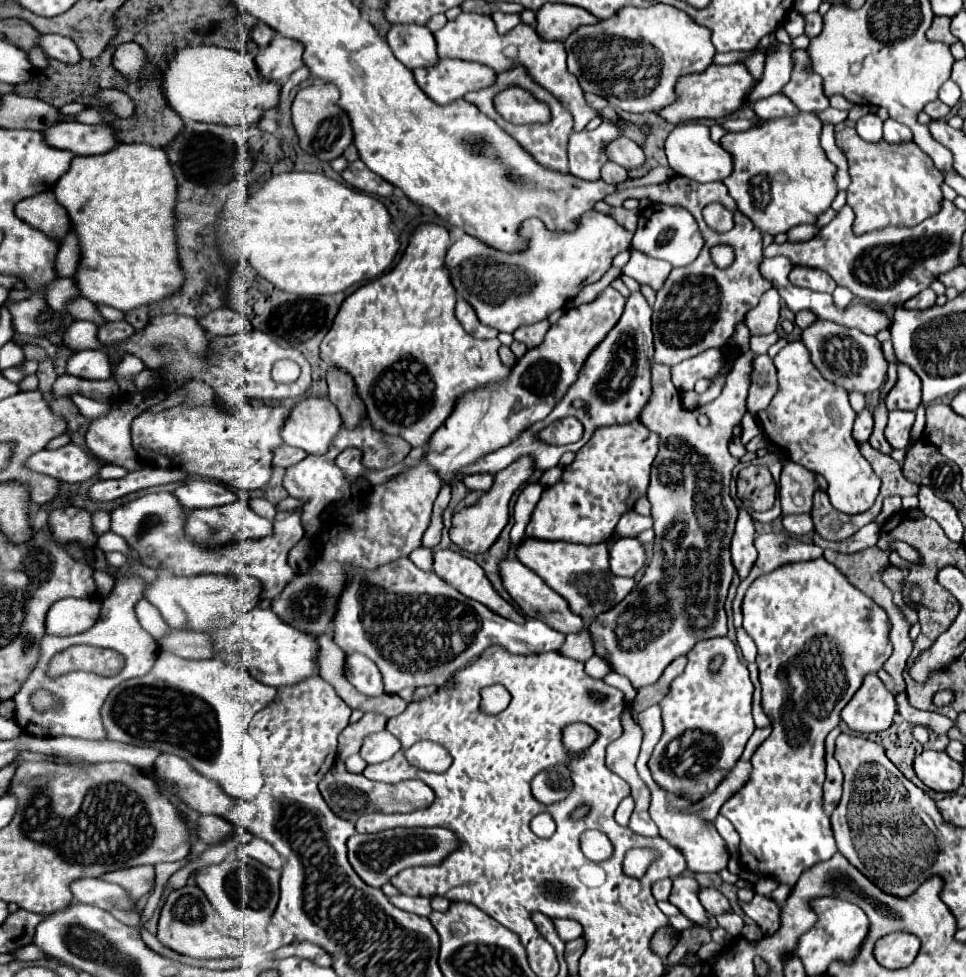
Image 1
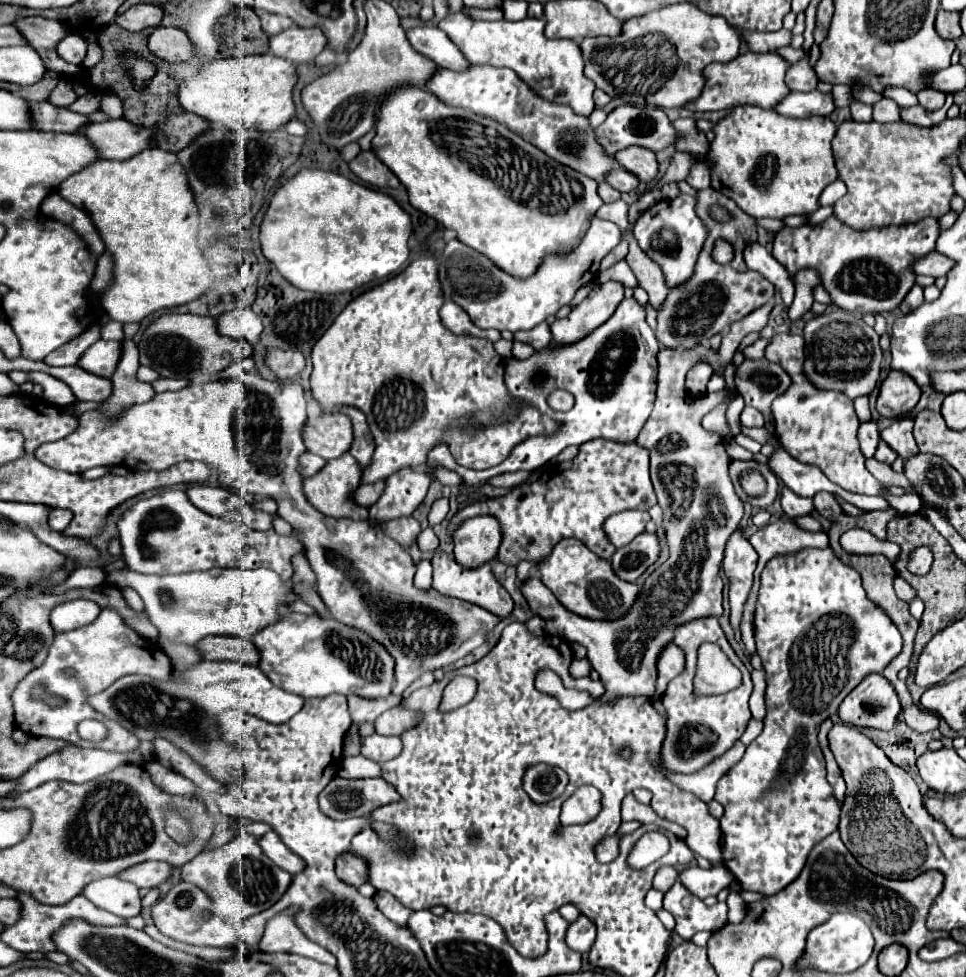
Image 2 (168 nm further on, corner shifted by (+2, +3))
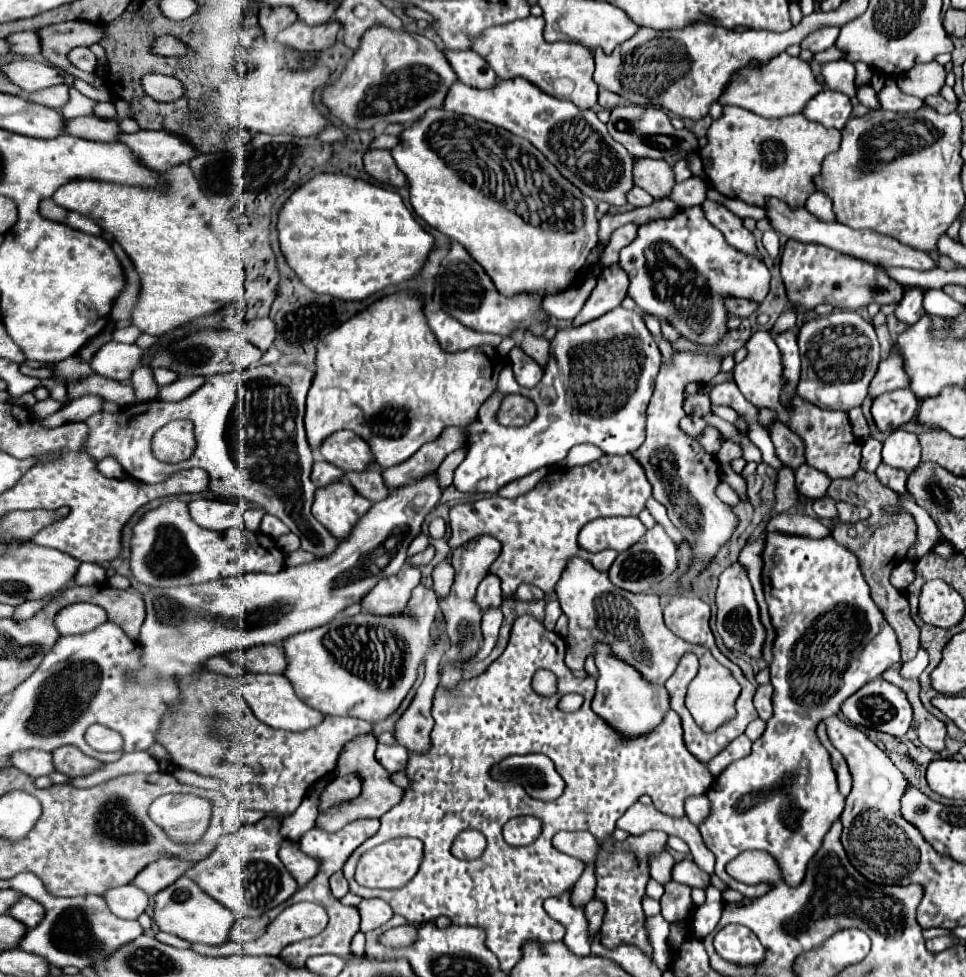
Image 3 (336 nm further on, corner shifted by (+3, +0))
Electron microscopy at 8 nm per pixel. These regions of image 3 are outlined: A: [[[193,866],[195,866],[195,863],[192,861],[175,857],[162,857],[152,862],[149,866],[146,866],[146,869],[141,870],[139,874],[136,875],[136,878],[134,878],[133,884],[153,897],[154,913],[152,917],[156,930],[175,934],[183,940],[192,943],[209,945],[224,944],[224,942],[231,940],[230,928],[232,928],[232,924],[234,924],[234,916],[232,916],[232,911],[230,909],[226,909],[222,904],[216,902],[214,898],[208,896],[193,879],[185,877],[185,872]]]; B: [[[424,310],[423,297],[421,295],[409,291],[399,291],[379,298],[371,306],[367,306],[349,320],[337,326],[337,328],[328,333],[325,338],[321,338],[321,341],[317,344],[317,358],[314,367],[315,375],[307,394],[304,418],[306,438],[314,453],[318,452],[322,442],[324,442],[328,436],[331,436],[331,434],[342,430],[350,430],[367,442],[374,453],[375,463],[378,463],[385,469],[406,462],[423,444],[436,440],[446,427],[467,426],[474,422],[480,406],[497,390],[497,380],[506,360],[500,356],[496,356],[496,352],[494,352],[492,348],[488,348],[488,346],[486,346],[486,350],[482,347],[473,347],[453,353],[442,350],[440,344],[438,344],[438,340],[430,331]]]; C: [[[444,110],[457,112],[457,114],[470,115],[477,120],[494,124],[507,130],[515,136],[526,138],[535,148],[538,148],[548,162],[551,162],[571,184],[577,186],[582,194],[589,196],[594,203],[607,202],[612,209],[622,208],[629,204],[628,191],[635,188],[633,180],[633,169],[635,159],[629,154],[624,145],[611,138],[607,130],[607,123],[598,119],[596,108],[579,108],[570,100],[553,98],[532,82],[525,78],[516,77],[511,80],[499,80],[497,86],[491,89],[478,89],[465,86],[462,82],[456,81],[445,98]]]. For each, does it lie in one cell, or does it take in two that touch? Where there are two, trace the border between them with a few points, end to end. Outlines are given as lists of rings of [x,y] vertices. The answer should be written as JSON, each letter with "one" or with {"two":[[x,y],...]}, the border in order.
{"A":{"two":[[184,876],[181,875],[158,891],[153,897]]},"B":"one","C":"one"}

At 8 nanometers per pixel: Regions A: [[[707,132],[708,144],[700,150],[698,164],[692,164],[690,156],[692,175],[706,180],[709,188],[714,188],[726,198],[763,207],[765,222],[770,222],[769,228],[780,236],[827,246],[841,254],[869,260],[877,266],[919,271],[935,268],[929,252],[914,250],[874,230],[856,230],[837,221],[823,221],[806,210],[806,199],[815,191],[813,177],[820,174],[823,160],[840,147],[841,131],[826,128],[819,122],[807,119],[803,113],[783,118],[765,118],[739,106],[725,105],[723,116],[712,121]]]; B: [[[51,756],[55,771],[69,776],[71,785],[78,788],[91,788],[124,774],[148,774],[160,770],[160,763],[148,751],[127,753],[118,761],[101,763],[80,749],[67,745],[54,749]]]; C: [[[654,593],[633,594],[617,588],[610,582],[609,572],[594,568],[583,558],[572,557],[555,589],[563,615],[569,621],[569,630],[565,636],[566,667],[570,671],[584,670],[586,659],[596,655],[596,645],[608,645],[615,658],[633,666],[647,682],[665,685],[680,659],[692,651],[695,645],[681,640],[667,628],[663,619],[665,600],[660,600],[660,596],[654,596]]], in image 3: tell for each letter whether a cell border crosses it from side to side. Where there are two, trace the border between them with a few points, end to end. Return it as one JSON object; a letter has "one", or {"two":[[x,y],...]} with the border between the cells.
{"A":{"two":[[763,207],[764,201],[770,196],[777,197],[791,208],[804,207]]},"B":{"two":[[104,763],[91,773],[72,779]]},"C":"one"}

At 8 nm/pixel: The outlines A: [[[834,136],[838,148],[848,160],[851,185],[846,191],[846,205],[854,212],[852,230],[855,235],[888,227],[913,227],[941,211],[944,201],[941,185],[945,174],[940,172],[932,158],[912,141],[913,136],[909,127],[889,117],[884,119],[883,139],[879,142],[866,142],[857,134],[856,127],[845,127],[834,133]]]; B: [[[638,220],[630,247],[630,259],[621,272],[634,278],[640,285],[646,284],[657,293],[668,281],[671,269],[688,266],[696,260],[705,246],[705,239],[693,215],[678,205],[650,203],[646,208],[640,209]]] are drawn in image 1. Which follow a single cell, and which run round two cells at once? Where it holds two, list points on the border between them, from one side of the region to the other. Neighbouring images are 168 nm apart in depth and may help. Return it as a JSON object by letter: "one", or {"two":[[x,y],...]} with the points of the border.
{"A":{"two":[[883,139],[890,142],[911,141]]},"B":{"two":[[632,247],[652,257],[664,259],[673,268]]}}

